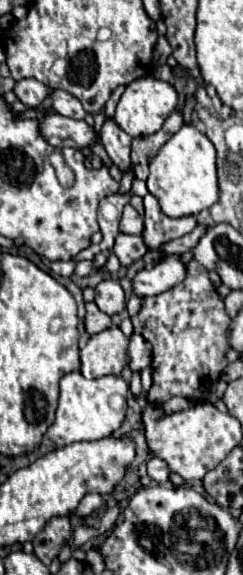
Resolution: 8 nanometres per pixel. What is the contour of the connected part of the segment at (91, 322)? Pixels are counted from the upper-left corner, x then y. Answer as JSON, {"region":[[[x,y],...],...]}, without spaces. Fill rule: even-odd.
{"region":[[[87,302],[85,310],[87,310],[87,314],[85,314],[85,328],[87,328],[89,334],[97,334],[97,332],[101,332],[101,330],[111,326],[111,318],[105,312],[101,312],[95,302]]]}

